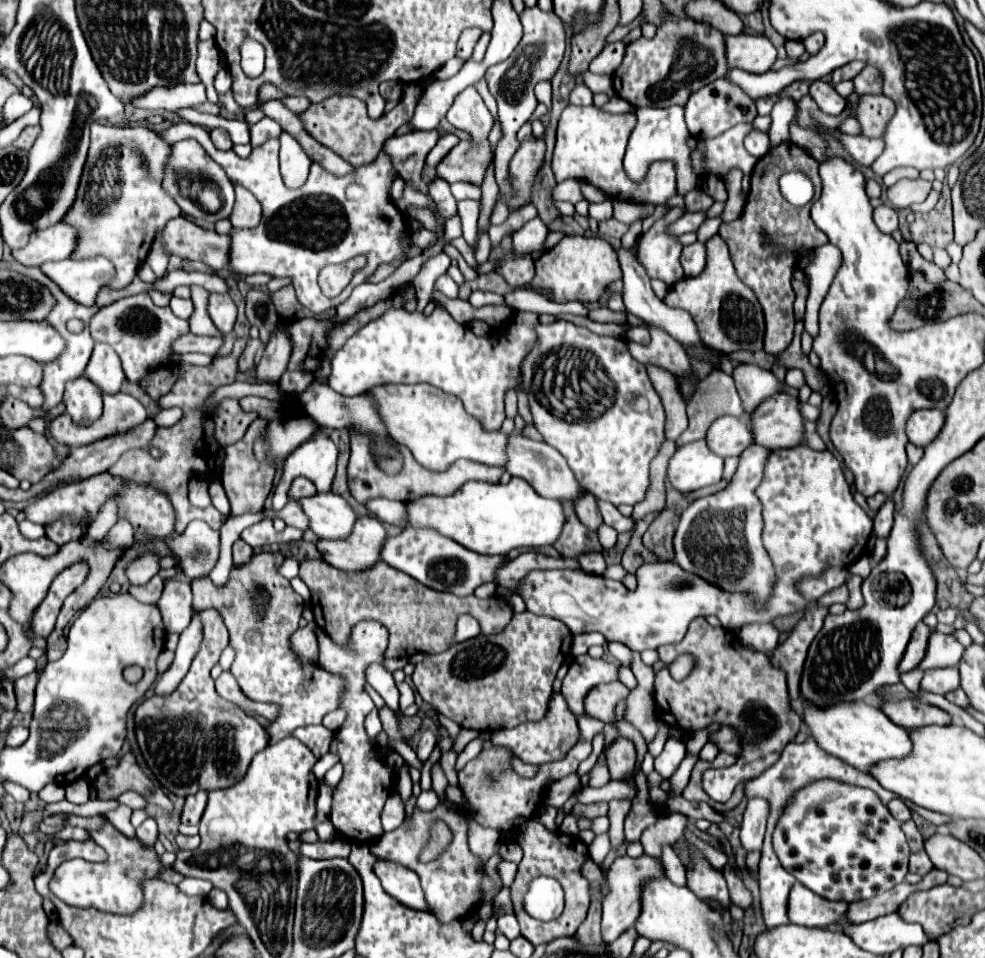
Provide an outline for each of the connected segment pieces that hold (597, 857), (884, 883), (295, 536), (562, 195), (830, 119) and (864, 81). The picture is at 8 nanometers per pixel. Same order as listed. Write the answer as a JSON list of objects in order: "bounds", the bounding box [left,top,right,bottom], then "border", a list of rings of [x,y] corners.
[{"bounds":[588,833,610,865],"border":[[[602,833],[598,835],[592,845],[588,846],[591,859],[598,865],[603,863],[608,851],[610,851],[610,843],[608,843],[608,833]]]},{"bounds":[772,779,910,901],"border":[[[830,779],[816,781],[794,795],[776,825],[772,845],[786,871],[830,901],[870,899],[904,881],[908,873],[910,849],[888,807],[870,789]]]},{"bounds":[242,519,304,549],"border":[[[264,519],[248,529],[242,531],[242,539],[258,549],[258,547],[264,547],[264,545],[272,545],[272,543],[292,543],[292,541],[300,541],[303,538],[304,531],[300,529],[292,529],[292,527],[286,527],[284,531],[276,531],[274,525],[272,525],[272,519]]]},{"bounds":[554,179,583,205],"border":[[[576,179],[562,181],[562,183],[558,183],[556,189],[554,189],[554,199],[558,199],[558,201],[568,201],[568,203],[572,203],[572,205],[576,205],[578,201],[583,200],[583,197],[580,189],[580,181],[576,181]]]},{"bounds":[798,95,850,127],"border":[[[806,95],[806,97],[802,97],[800,99],[800,103],[798,103],[798,107],[800,107],[800,119],[798,119],[798,123],[800,125],[810,125],[810,127],[814,127],[814,123],[818,121],[822,121],[826,127],[836,127],[840,121],[844,121],[848,115],[850,115],[850,109],[846,109],[839,116],[830,116],[818,109],[815,101],[810,97],[810,95]]]},{"bounds":[854,65,882,95],"border":[[[866,65],[854,79],[854,93],[858,95],[880,95],[882,93],[882,77],[880,71],[876,69],[876,77],[874,77],[874,67]]]}]

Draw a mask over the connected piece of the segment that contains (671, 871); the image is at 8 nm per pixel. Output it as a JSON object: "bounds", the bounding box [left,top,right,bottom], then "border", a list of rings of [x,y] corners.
{"bounds":[661,845,686,885],"border":[[[665,845],[664,851],[662,851],[661,862],[668,875],[668,879],[672,883],[678,883],[678,885],[686,885],[686,871],[684,871],[684,865],[682,861],[674,855],[672,846]]]}

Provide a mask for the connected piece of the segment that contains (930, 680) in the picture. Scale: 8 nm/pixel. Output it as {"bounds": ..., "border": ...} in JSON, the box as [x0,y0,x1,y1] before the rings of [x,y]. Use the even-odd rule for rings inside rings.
{"bounds":[920,667,960,695],"border":[[[948,667],[948,669],[928,669],[920,681],[920,691],[928,693],[938,693],[946,695],[948,691],[954,691],[960,687],[960,677],[958,677],[958,667]]]}

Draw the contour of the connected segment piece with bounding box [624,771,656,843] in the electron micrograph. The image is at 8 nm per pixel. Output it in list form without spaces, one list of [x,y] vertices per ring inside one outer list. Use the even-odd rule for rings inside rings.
[[[638,771],[638,775],[634,777],[634,783],[638,787],[638,797],[632,801],[632,809],[624,821],[624,835],[626,835],[628,843],[638,841],[642,831],[656,823],[654,803],[648,797],[648,787],[646,787],[648,781],[646,781],[644,771]]]

